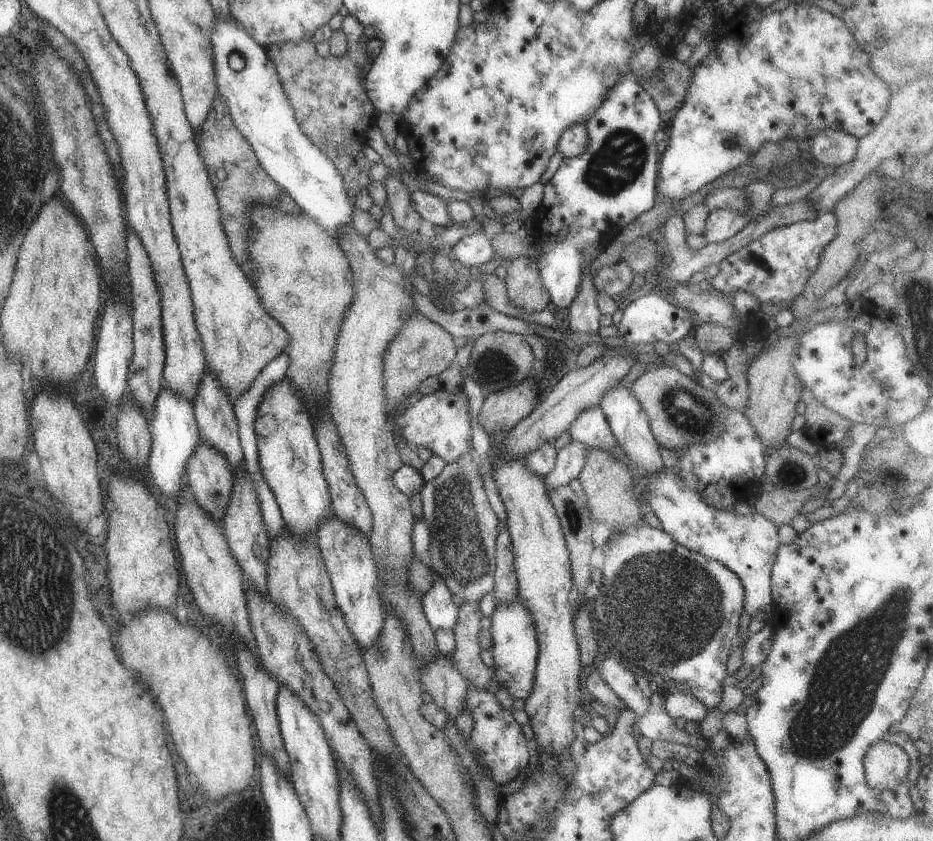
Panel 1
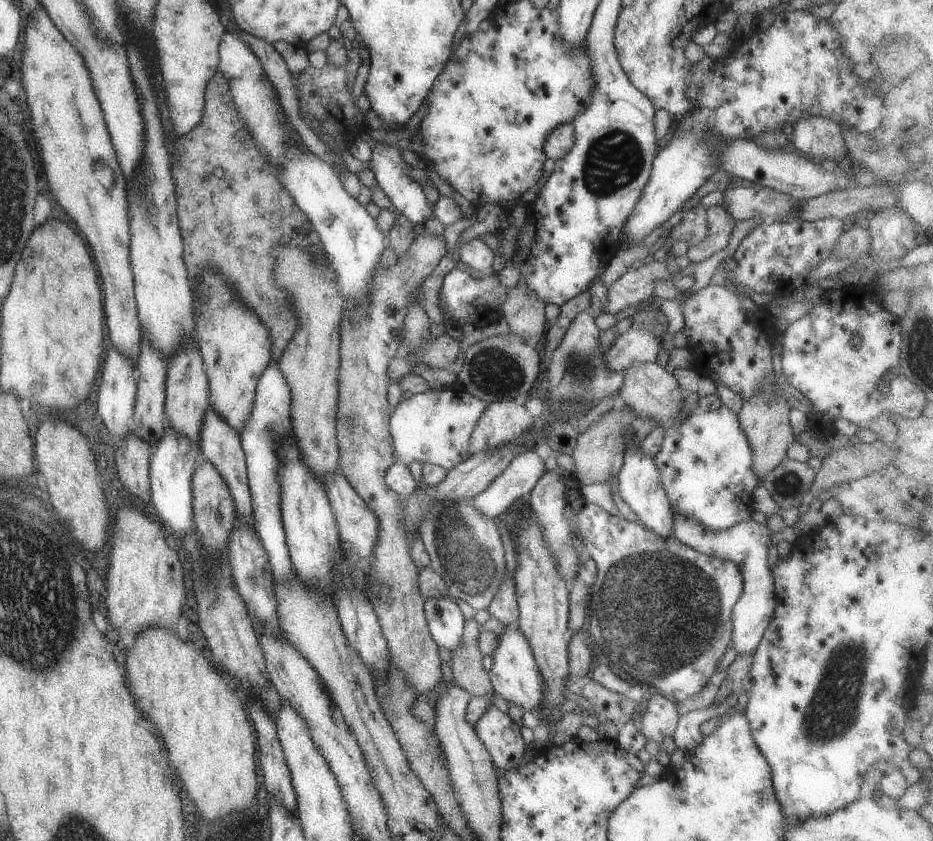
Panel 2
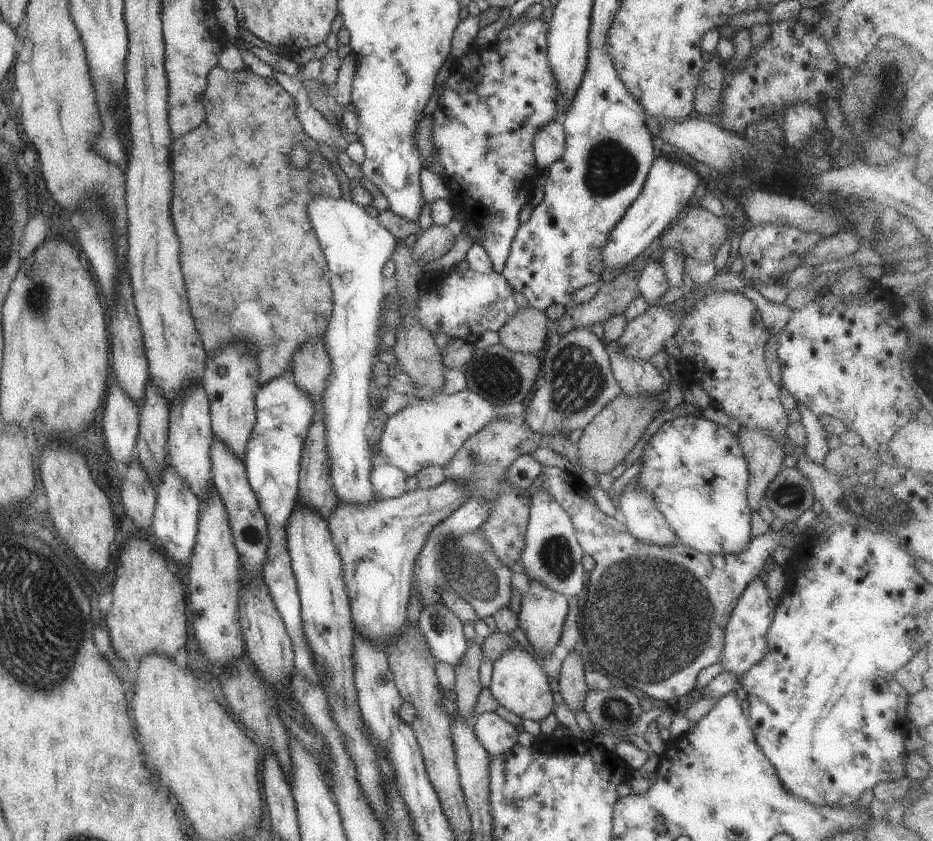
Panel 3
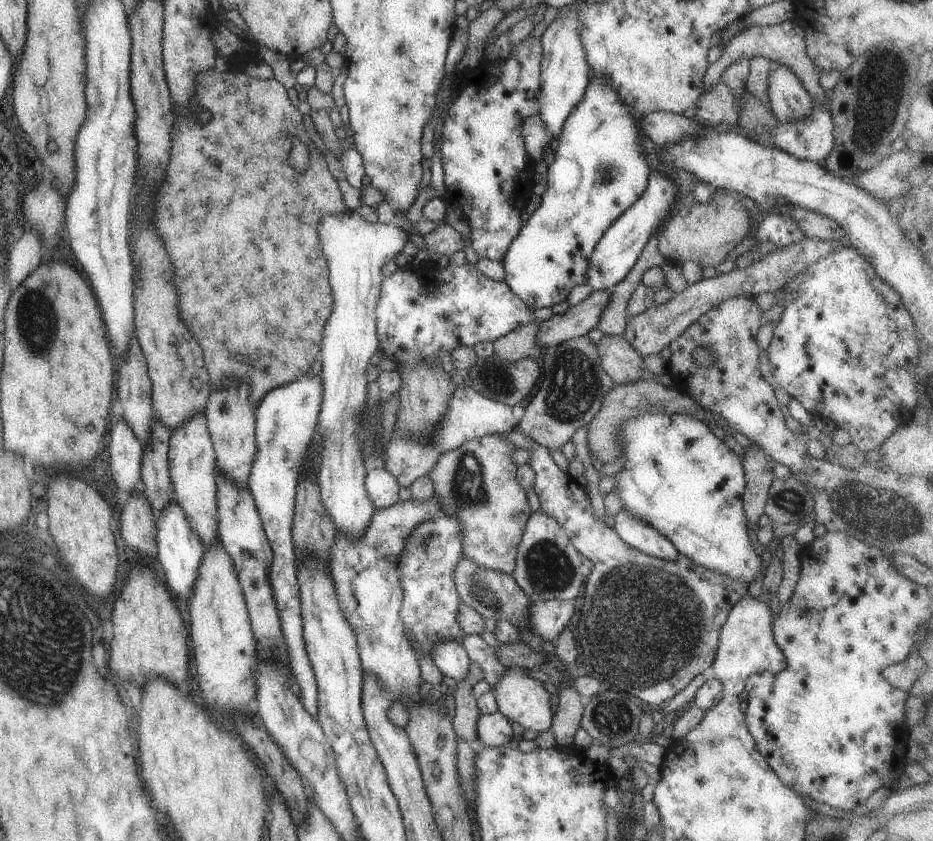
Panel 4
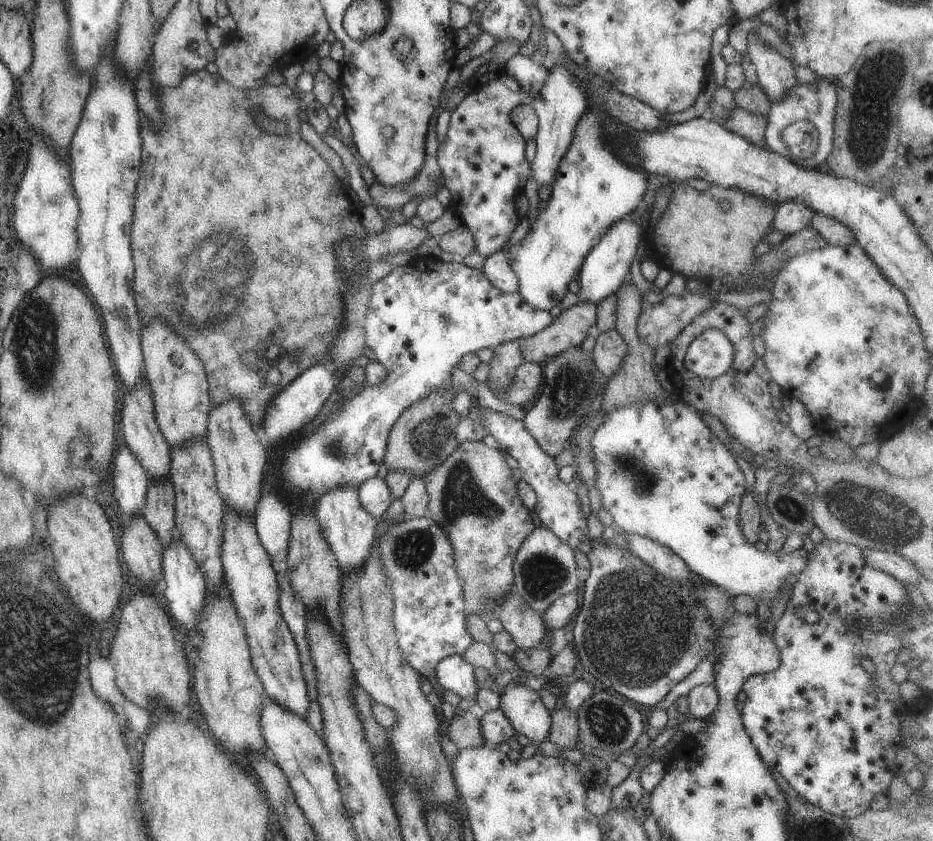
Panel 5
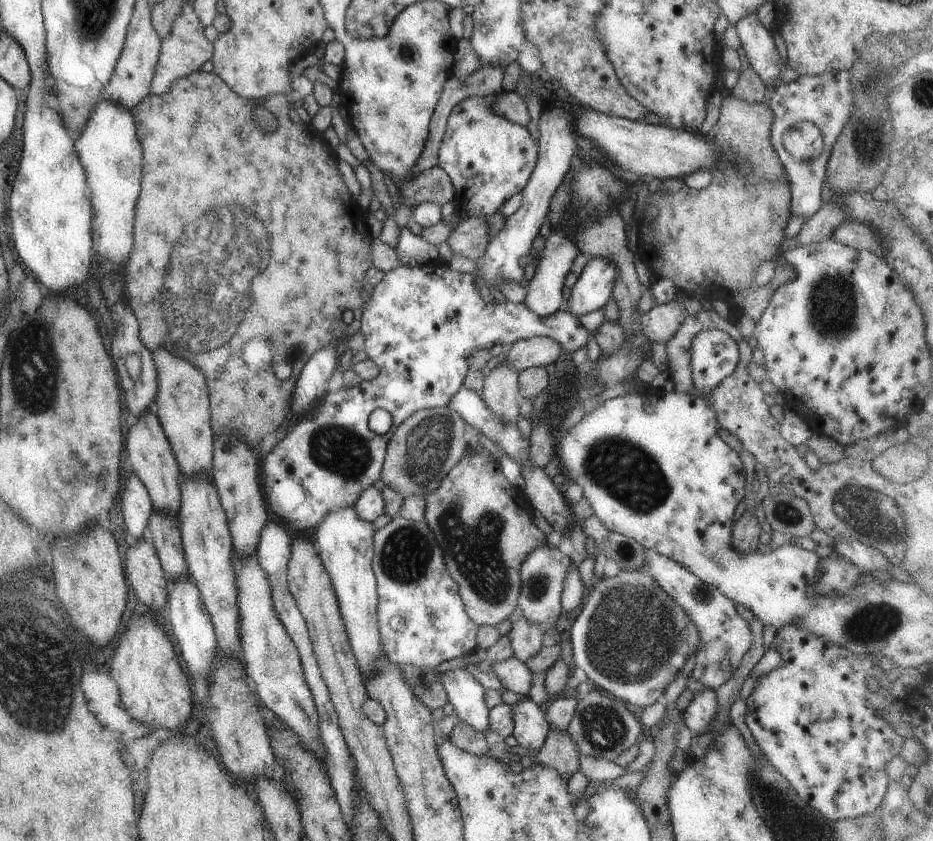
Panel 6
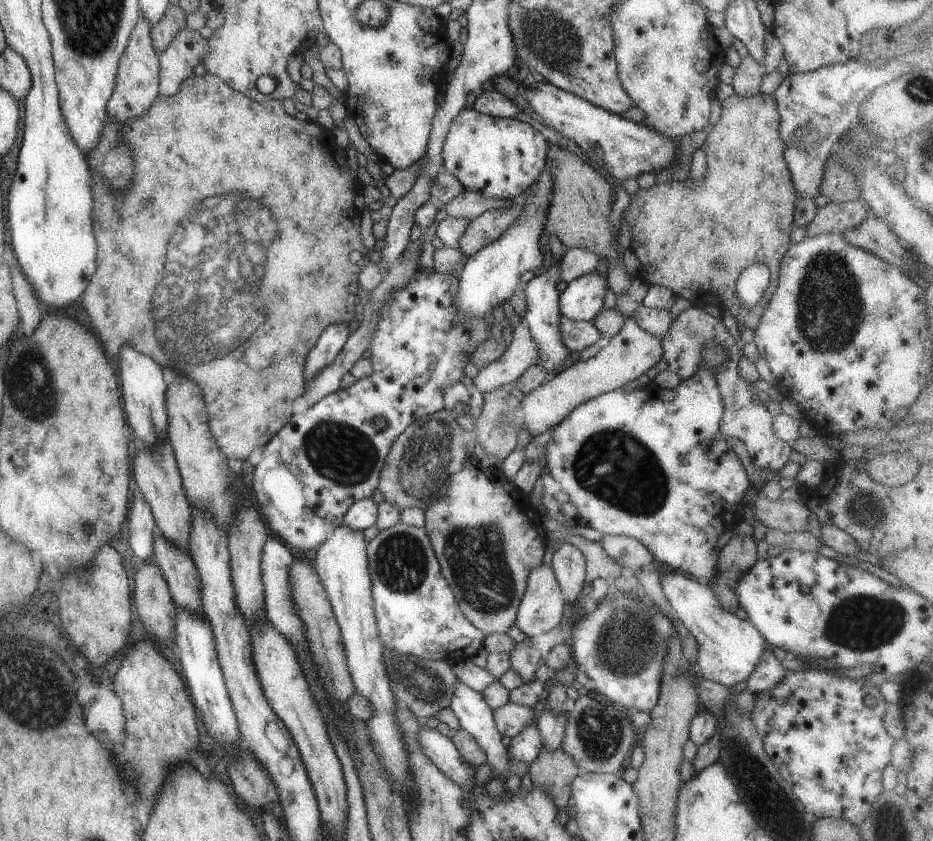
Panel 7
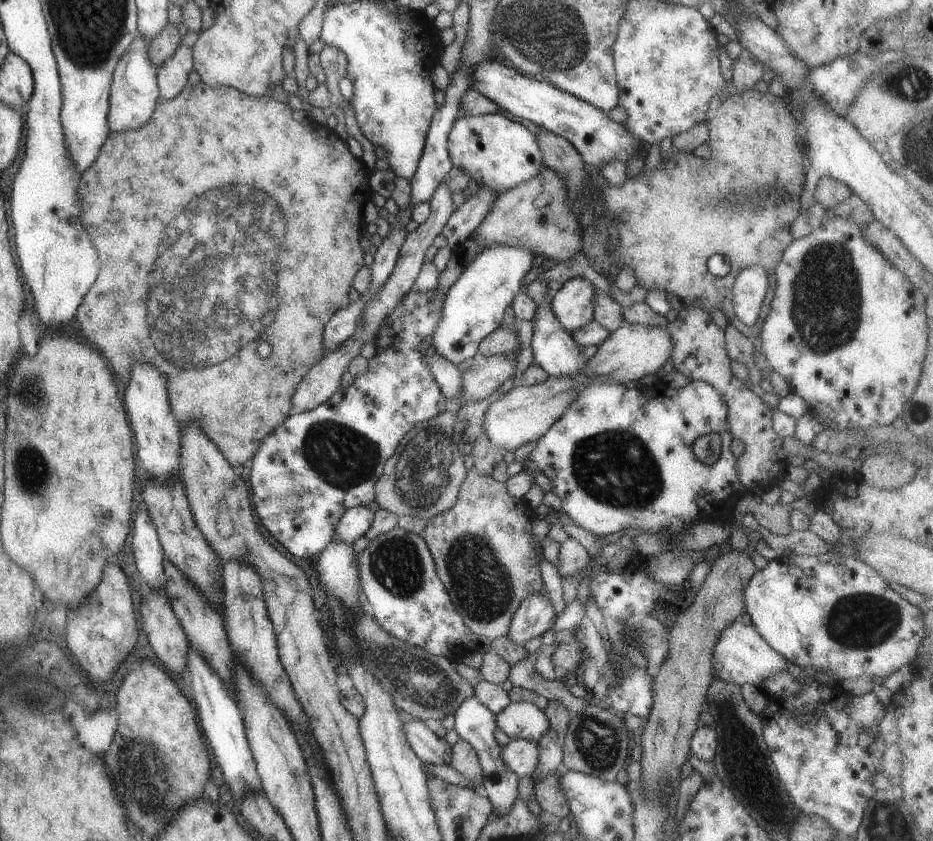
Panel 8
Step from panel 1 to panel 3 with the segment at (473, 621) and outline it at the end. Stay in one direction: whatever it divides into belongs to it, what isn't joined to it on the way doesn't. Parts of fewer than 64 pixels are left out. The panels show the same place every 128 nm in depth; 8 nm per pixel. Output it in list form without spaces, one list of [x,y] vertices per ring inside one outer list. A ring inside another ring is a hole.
[[[469,643],[466,654],[456,664],[456,705],[457,712],[466,720],[473,719],[477,699],[483,687],[480,683],[480,663],[483,659],[483,650],[478,643]]]

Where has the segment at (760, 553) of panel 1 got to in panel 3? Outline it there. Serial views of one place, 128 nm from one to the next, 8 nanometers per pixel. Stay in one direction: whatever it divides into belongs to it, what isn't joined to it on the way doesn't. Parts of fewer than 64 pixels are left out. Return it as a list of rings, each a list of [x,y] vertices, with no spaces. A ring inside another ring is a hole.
[[[756,576],[740,598],[736,601],[736,606],[730,615],[726,627],[726,636],[723,651],[721,652],[720,661],[724,671],[732,672],[738,681],[744,678],[748,668],[760,662],[768,654],[768,641],[766,634],[768,628],[774,620],[777,604],[774,603],[768,594],[768,588],[760,576]]]

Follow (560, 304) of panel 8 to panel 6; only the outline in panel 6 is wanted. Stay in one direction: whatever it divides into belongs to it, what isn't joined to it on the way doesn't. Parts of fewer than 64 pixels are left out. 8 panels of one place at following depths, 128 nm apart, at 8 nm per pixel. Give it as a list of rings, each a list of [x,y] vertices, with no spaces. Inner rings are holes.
[[[590,257],[580,278],[572,286],[572,296],[568,298],[568,310],[578,317],[593,310],[602,309],[612,300],[618,270],[608,258]]]

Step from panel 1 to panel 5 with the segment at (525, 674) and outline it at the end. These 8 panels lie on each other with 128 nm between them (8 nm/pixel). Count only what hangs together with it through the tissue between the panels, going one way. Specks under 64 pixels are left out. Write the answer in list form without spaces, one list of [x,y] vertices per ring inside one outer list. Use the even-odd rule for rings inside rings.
[[[519,682],[510,683],[502,689],[499,708],[504,711],[515,732],[524,734],[530,743],[547,740],[552,728],[552,718],[538,691]]]

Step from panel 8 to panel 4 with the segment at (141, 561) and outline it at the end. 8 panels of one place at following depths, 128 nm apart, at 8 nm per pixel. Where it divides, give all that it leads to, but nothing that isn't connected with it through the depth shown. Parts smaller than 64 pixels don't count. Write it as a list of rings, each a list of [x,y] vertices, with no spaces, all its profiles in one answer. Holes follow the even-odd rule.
[[[122,417],[112,419],[111,423],[108,452],[111,459],[110,470],[112,470],[116,486],[118,490],[128,494],[142,491],[140,466],[144,456],[144,445],[136,438]]]

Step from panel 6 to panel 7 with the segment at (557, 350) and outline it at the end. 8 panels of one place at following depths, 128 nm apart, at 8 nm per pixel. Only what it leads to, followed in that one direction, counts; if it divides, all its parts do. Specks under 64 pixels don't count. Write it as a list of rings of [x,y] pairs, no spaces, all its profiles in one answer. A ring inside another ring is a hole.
[[[511,302],[504,304],[504,312],[508,314],[508,321],[512,320],[514,328],[513,340],[503,356],[486,367],[480,367],[478,376],[474,376],[474,387],[484,395],[502,386],[512,385],[530,366],[539,360],[537,345],[531,338],[529,329],[522,318],[512,310]]]

